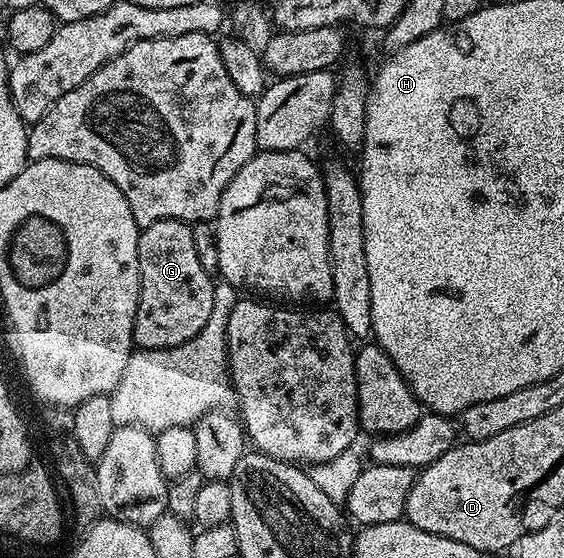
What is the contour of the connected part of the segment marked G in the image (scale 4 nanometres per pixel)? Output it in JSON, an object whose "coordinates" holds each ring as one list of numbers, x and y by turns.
{"coordinates":[[162,219,143,226,138,239,140,298,134,319,132,344,137,350,173,349,198,335,214,311,213,278,198,263,192,225,178,219]]}

